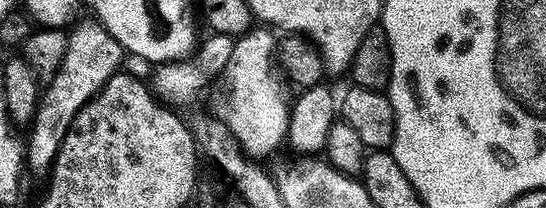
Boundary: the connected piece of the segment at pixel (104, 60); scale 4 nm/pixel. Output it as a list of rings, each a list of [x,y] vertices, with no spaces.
[[[89,21],[71,29],[66,58],[62,58],[58,74],[54,74],[54,78],[47,81],[43,89],[40,104],[36,107],[36,117],[30,125],[32,137],[27,137],[26,140],[26,168],[29,173],[51,172],[52,163],[56,160],[68,127],[72,125],[82,106],[86,106],[86,102],[90,102],[99,94],[102,86],[115,72],[121,71],[123,64],[120,63],[126,60],[126,53],[118,41],[99,24],[99,21]]]

